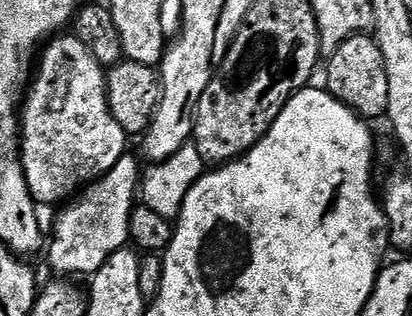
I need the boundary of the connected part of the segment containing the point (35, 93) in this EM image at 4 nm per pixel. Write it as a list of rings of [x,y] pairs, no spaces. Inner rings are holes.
[[[64,33],[53,38],[39,56],[38,66],[22,107],[20,163],[24,167],[26,185],[32,198],[40,205],[60,202],[63,204],[71,200],[81,189],[114,169],[116,162],[125,155],[127,147],[124,146],[127,143],[130,143],[129,136],[125,135],[122,125],[118,125],[118,121],[114,121],[110,113],[105,68],[101,67],[98,61],[94,61],[90,49],[86,49],[86,45],[82,45],[82,41],[77,39],[75,34]]]

